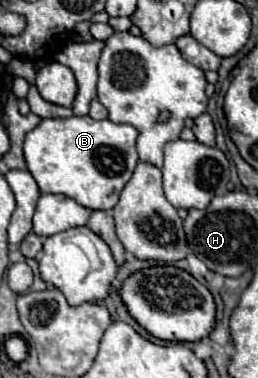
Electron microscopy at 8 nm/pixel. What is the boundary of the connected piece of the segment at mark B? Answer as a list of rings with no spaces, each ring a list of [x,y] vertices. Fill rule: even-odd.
[[[88,115],[42,119],[40,125],[26,135],[24,157],[42,193],[60,193],[86,209],[110,211],[140,161],[136,139],[138,131],[132,125],[116,125],[110,119],[96,121]]]

